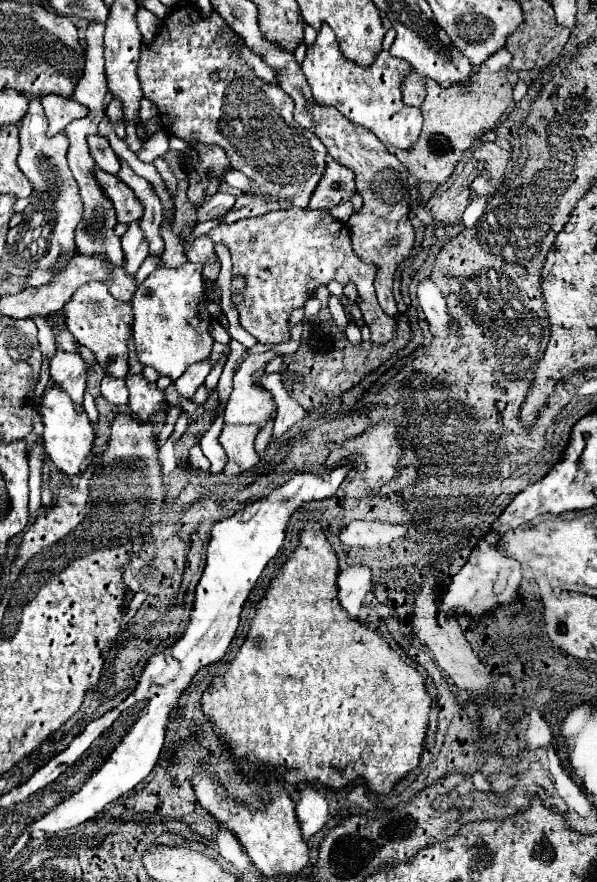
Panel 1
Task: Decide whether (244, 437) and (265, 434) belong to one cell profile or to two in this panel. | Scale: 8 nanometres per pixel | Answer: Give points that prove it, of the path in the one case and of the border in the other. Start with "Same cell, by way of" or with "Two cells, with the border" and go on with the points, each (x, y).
Two cells, with the border (260, 458), (256, 452), (255, 439), (259, 431), (261, 430), (261, 427)

